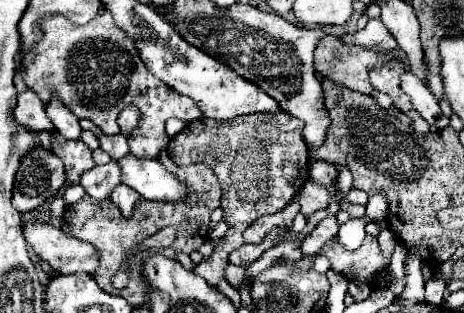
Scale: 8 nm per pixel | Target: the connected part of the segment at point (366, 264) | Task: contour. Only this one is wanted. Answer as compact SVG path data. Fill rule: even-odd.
M366 236L358 250L346 250L338 238L332 238L320 248L318 256L326 256L332 270L348 280L366 280L368 284L376 280L378 272L390 266L390 256L382 254L376 236Z

